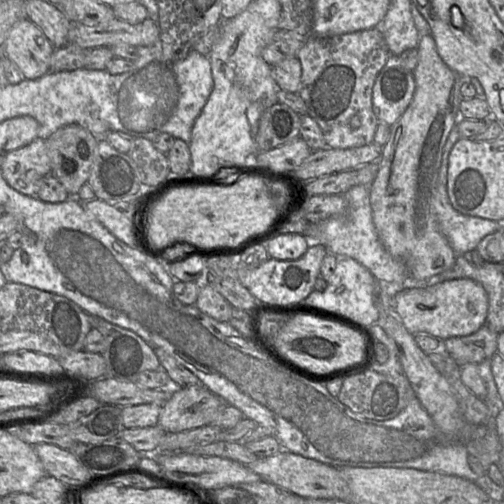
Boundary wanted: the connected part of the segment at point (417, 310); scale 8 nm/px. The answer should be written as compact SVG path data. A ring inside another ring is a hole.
M469 278L446 280L424 288L395 289L394 298L395 309L410 333L428 333L440 340L477 332L488 314L485 289Z

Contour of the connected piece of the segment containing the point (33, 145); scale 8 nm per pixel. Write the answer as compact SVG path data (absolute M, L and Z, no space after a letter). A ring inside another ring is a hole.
M37 137L28 145L7 152L1 170L12 188L27 196L37 196L45 178L52 175L46 140Z

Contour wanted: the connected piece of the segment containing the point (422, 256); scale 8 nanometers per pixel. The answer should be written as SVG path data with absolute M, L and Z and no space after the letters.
M431 34L421 37L417 49L414 95L405 112L390 127L390 137L382 146L379 170L370 185L370 205L373 223L385 249L404 263L410 277L428 279L449 269L457 256L438 226L435 189L444 146L456 125L455 83L460 77L444 63Z

